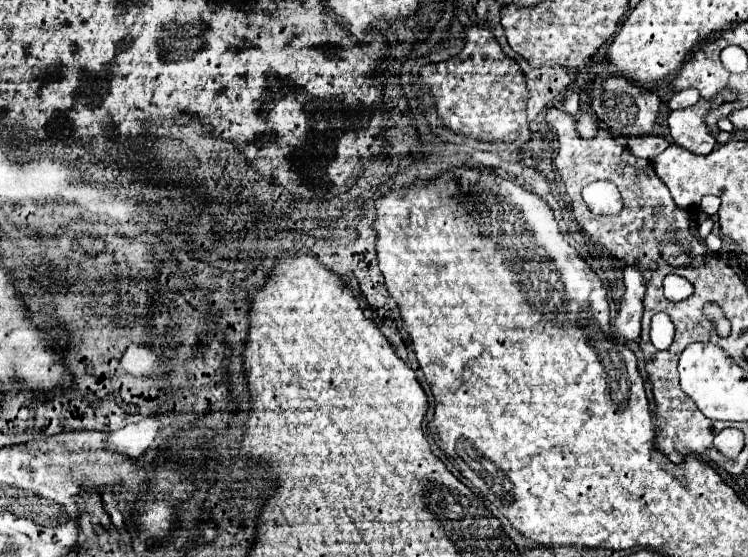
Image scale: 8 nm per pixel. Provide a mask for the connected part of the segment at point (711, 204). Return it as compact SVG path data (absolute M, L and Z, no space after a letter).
M706 195L703 197L700 208L708 215L711 216L717 213L720 207L721 201L714 195Z

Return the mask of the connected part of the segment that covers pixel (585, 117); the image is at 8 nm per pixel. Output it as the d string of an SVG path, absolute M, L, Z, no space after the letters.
M592 109L582 111L578 117L578 135L582 139L590 139L590 137L594 137L596 131L598 131L598 123L594 119L594 111Z

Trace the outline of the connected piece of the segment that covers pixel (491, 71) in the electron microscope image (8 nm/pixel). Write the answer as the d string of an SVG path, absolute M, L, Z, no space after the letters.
M482 27L464 29L464 47L456 57L422 67L420 85L436 101L440 121L464 137L524 147L530 141L530 125L526 119L528 85L518 63L504 55L496 37Z

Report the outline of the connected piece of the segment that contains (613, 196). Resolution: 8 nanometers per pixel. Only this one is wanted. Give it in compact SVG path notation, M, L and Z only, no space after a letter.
M596 181L584 187L584 201L594 213L600 215L614 215L622 211L622 197L610 181Z

